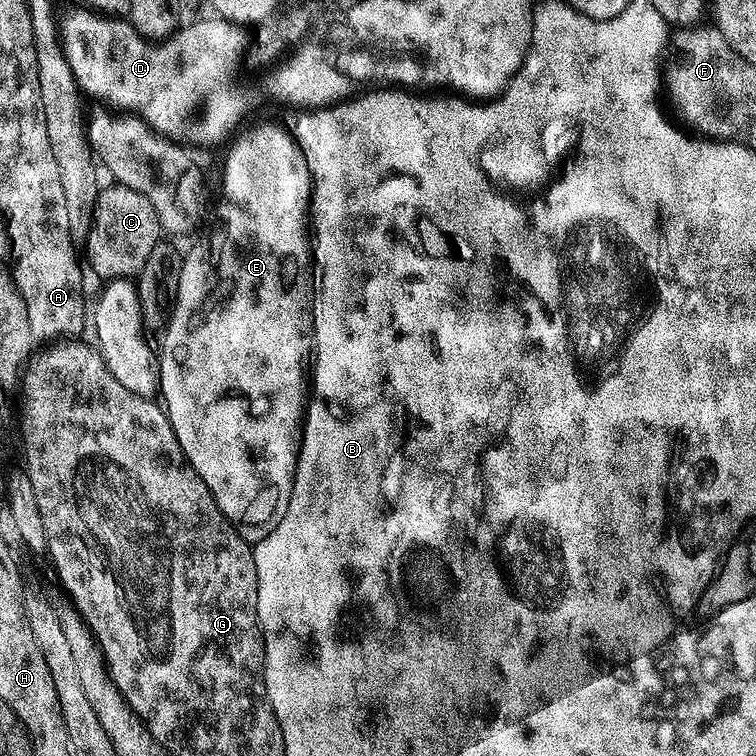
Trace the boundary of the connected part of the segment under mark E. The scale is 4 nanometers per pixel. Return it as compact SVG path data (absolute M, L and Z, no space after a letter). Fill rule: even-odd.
M260 124L249 132L243 132L231 141L232 149L224 160L224 201L216 208L216 221L213 222L212 229L188 253L183 253L180 261L176 305L172 307L172 316L163 329L164 341L160 348L158 344L158 392L161 397L164 395L162 407L168 414L168 421L178 438L178 446L188 467L200 475L202 482L206 482L216 509L235 526L236 533L255 546L274 530L274 526L278 526L278 522L282 522L286 514L294 486L300 437L304 435L304 414L310 399L310 357L314 352L311 337L314 272L313 269L312 272L308 269L308 262L310 266L310 201L314 179L305 153L291 131L288 133L276 124Z

